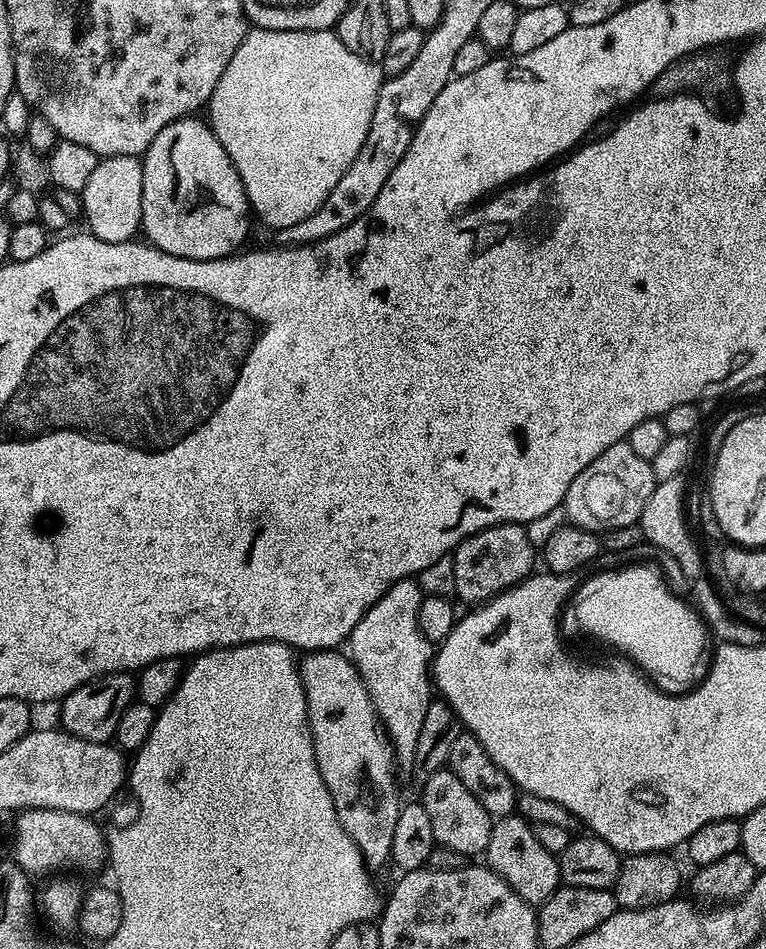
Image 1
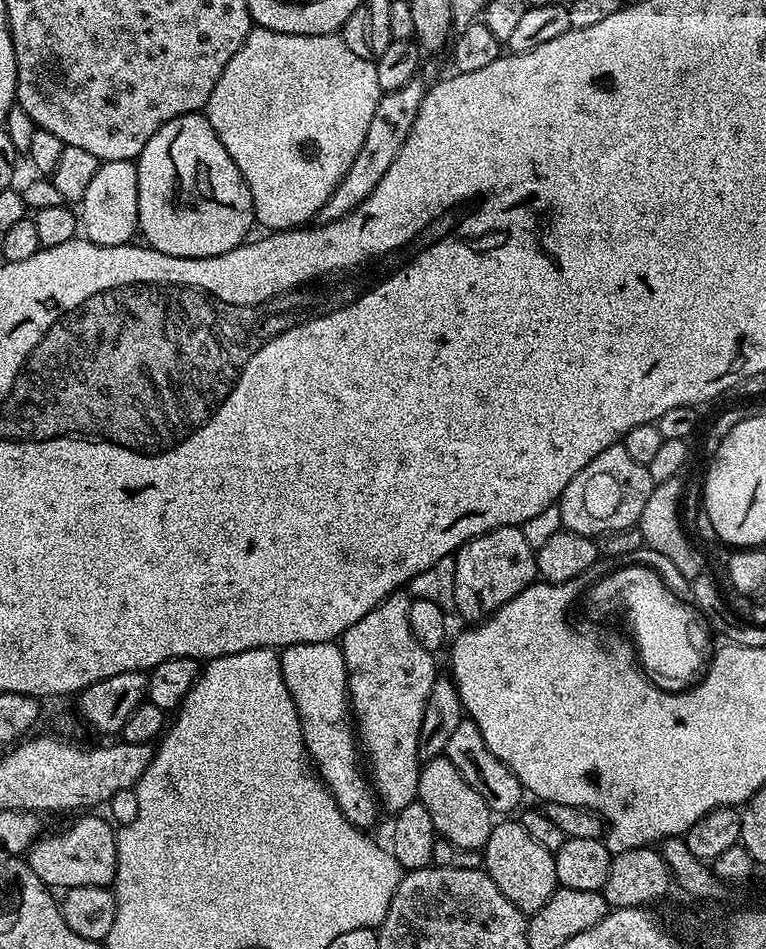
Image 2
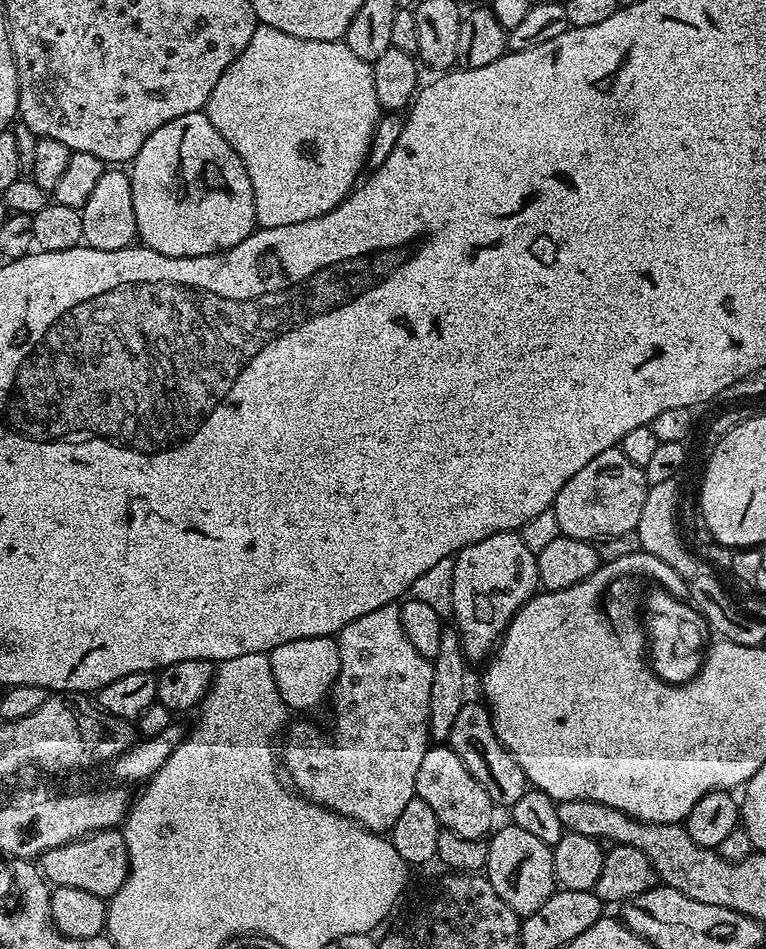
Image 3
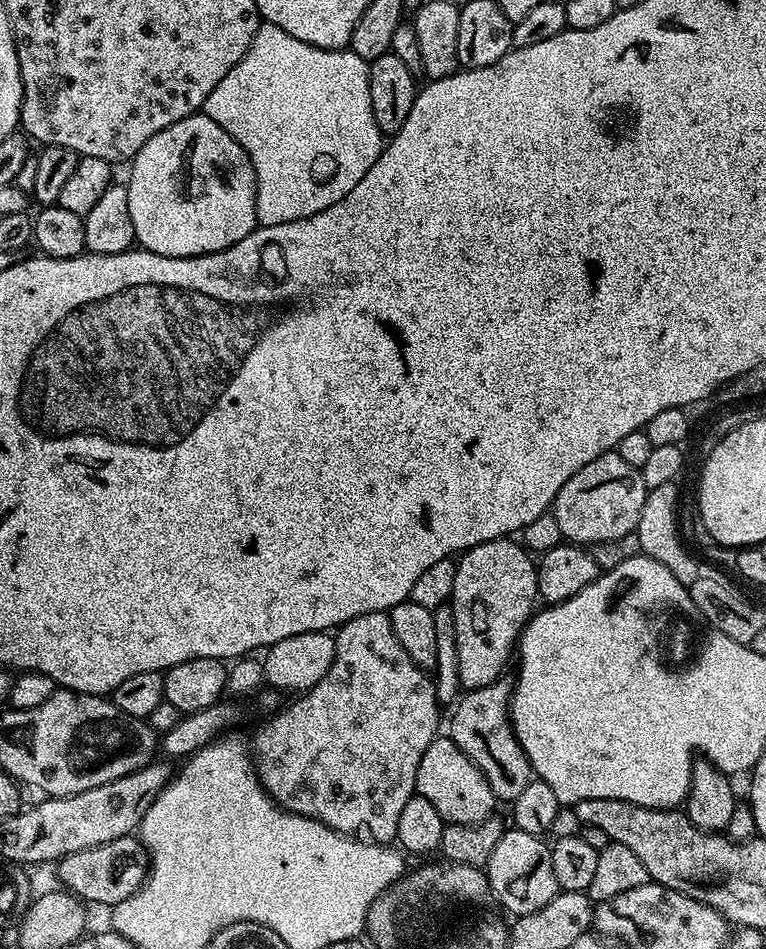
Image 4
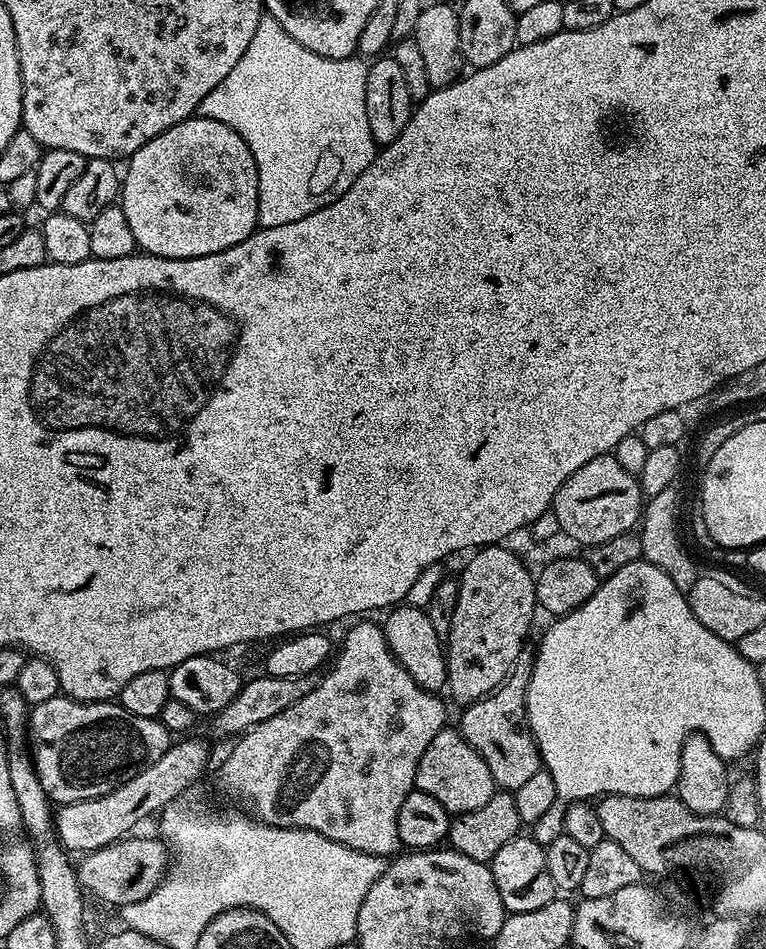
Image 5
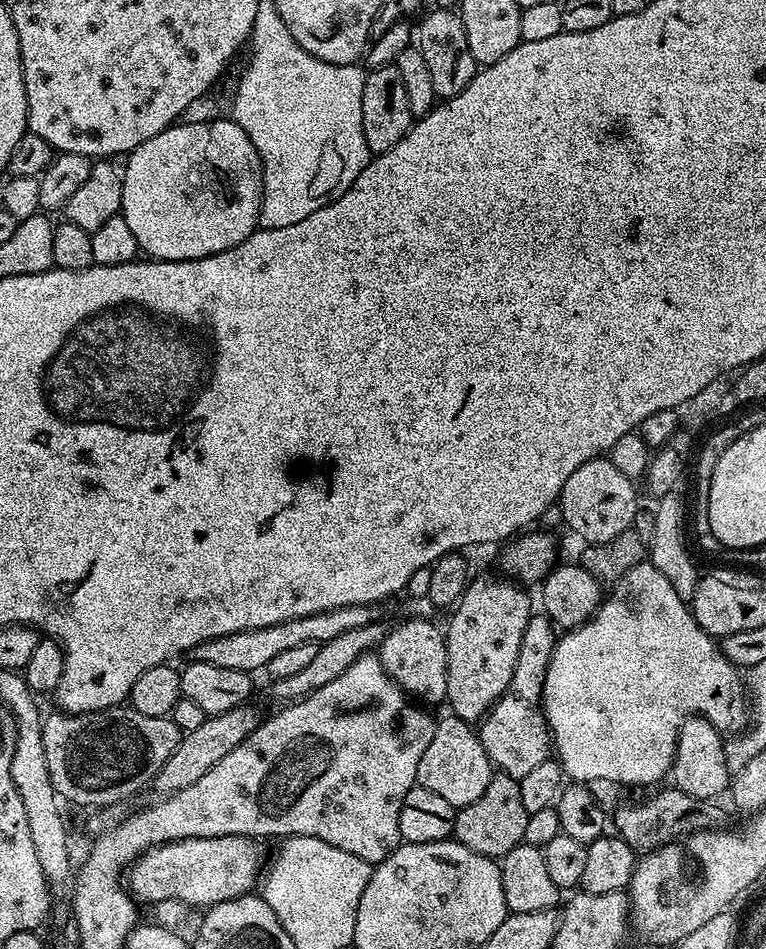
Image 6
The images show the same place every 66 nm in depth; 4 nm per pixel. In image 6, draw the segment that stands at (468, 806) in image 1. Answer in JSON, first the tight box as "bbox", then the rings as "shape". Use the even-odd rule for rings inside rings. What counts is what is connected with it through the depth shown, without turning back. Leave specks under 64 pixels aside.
{"bbox":[416,715,494,810],"shape":[[[447,715],[437,719],[434,738],[430,738],[430,746],[422,750],[416,783],[419,787],[446,798],[452,808],[459,810],[482,798],[486,786],[490,786],[492,781],[494,765],[482,746],[477,729],[461,716]]]}

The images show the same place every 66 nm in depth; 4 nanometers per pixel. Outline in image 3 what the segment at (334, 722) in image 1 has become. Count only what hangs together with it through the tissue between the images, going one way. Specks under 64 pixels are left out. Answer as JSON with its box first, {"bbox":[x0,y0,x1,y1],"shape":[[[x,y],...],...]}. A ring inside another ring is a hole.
{"bbox":[267,637,340,712],"shape":[[[333,637],[294,638],[272,649],[267,657],[270,674],[274,674],[274,686],[278,686],[278,694],[287,708],[308,712],[329,699],[340,669],[340,645]]]}

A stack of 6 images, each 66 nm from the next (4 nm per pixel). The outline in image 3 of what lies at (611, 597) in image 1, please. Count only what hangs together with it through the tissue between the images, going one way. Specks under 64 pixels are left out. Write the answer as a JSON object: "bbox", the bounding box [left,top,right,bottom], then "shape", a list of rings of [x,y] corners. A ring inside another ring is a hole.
{"bbox":[642,590,710,684],"shape":[[[652,590],[648,597],[643,597],[642,604],[648,609],[643,609],[642,623],[646,629],[646,652],[650,657],[650,663],[653,672],[659,680],[667,680],[669,684],[685,684],[688,680],[693,680],[696,675],[702,670],[704,658],[708,655],[710,647],[710,629],[704,616],[696,608],[693,608],[691,603],[684,604],[679,595],[663,590]]]}

